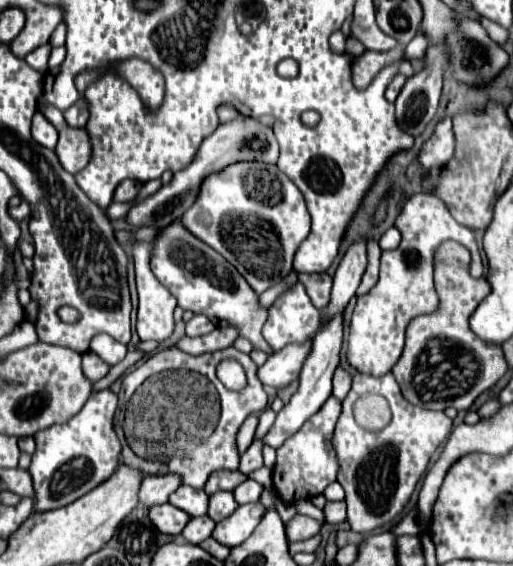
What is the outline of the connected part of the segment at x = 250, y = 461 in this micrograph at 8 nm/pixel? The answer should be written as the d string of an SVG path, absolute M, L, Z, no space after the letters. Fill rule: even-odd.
M256 439L252 445L250 445L250 449L240 457L240 471L244 473L244 475L248 475L248 473L252 473L252 471L256 471L256 469L260 469L264 463L262 463L262 447L264 447L264 443L260 441L260 439Z

